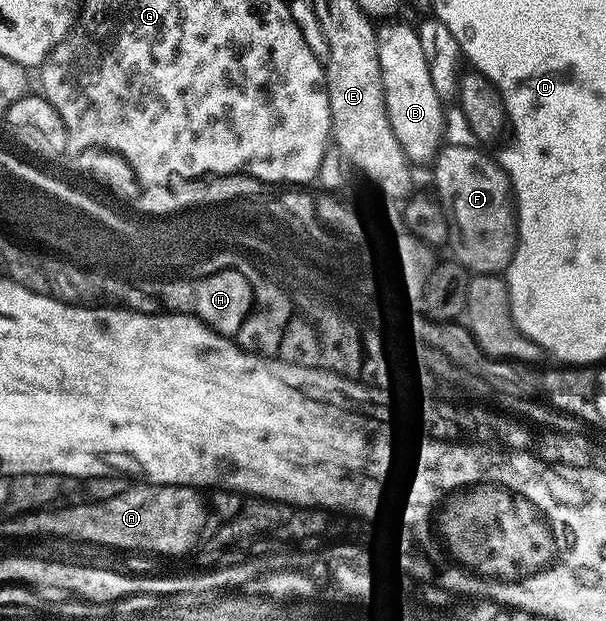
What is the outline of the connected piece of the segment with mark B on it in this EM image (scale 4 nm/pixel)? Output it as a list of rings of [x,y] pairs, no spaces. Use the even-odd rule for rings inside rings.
[[[384,20],[376,26],[378,64],[382,68],[386,112],[390,116],[390,128],[394,128],[394,136],[398,136],[398,144],[402,144],[406,156],[413,163],[427,163],[435,159],[437,150],[445,141],[446,106],[431,83],[431,68],[422,52],[417,27],[394,21]]]

